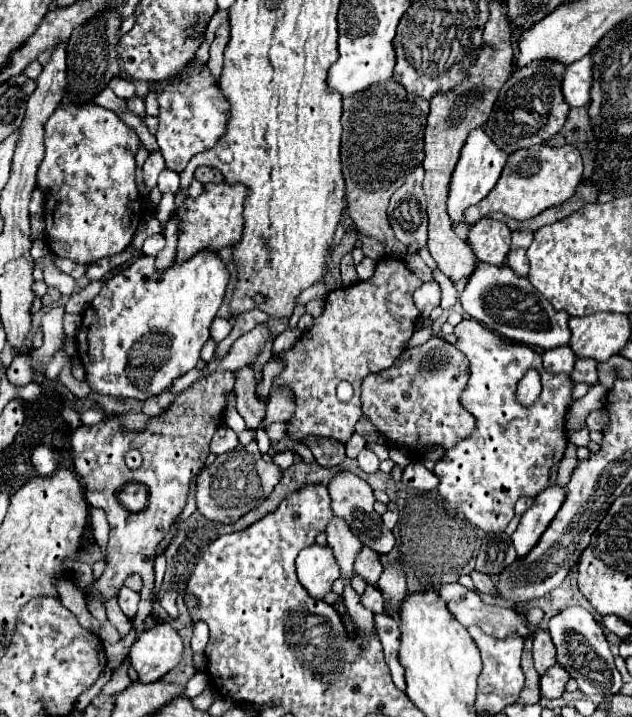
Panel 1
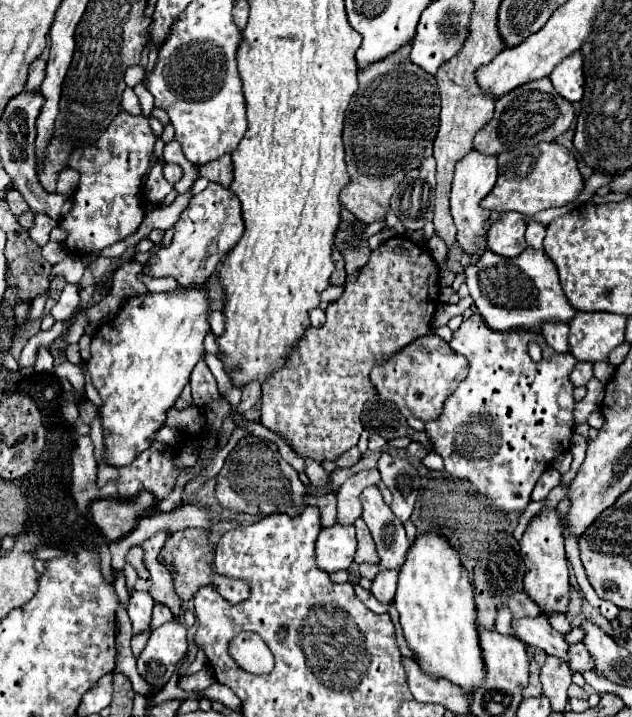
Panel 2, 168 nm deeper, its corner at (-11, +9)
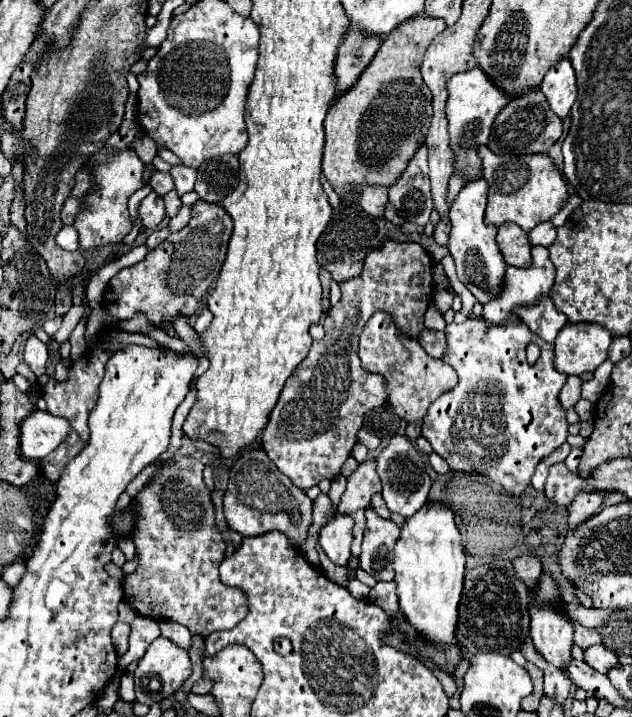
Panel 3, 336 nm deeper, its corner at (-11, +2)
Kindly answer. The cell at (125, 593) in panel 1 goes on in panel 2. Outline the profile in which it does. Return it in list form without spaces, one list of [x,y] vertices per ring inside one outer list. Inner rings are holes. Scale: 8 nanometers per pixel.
[[[132,592],[130,604],[128,604],[128,616],[132,622],[132,636],[142,634],[150,628],[152,608],[154,608],[154,600],[148,592]]]

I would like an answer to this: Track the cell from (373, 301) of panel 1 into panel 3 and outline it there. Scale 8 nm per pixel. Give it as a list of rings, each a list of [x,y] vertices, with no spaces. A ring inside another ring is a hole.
[[[384,241],[378,249],[374,249],[366,261],[364,269],[358,277],[348,279],[340,283],[342,289],[342,299],[338,307],[332,307],[328,311],[328,317],[324,321],[326,337],[322,341],[314,341],[308,357],[296,367],[292,377],[286,381],[276,407],[270,413],[268,425],[262,431],[262,449],[266,455],[276,463],[284,475],[288,475],[300,489],[310,489],[316,485],[320,479],[332,479],[334,475],[340,473],[344,461],[350,457],[352,447],[356,445],[358,429],[362,427],[364,413],[368,413],[374,407],[380,407],[386,403],[386,389],[384,389],[384,379],[376,373],[364,371],[358,359],[358,339],[360,333],[366,325],[366,321],[378,313],[384,311],[388,313],[398,331],[402,335],[408,335],[416,339],[420,331],[424,329],[424,313],[432,301],[434,295],[434,281],[432,281],[432,257],[418,245],[418,243],[398,243],[398,241]]]

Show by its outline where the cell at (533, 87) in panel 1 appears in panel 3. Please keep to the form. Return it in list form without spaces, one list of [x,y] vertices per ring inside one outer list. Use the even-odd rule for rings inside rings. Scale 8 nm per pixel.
[[[532,91],[532,95],[522,95],[520,99],[512,99],[496,117],[492,125],[492,135],[488,139],[488,147],[496,151],[496,155],[520,155],[520,153],[546,153],[562,135],[562,119],[548,107],[542,91]]]

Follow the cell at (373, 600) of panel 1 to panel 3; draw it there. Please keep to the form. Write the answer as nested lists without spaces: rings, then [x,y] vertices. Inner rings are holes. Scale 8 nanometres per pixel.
[[[378,581],[376,587],[370,589],[370,603],[378,605],[380,609],[384,609],[388,615],[398,613],[398,597],[396,597],[396,583],[394,581]]]

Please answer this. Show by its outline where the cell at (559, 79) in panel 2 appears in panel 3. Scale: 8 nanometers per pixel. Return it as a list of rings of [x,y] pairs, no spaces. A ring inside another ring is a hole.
[[[568,57],[560,59],[556,67],[548,69],[544,83],[540,83],[540,91],[546,95],[552,111],[562,119],[570,113],[572,103],[576,101],[576,77]]]

